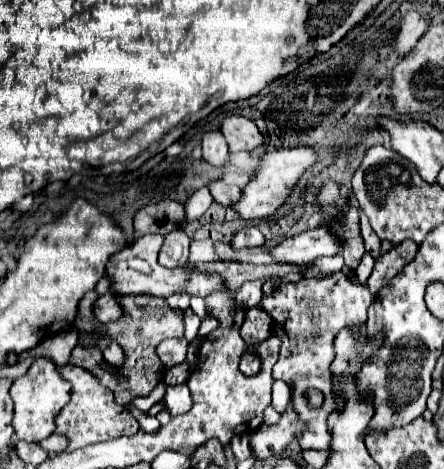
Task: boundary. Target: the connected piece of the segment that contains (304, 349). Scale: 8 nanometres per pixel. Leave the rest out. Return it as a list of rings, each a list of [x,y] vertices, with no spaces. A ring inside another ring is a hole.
[[[341,271],[333,273],[327,279],[289,279],[281,285],[281,289],[271,295],[271,297],[263,297],[261,307],[271,315],[273,319],[273,331],[281,337],[281,353],[279,353],[279,361],[273,367],[273,379],[283,379],[285,383],[293,383],[295,385],[295,393],[293,393],[293,403],[297,413],[301,415],[301,419],[307,423],[305,433],[299,439],[301,449],[315,449],[315,451],[323,451],[329,447],[329,431],[325,425],[327,415],[333,411],[333,407],[337,407],[337,395],[333,393],[333,385],[331,385],[331,375],[329,375],[329,365],[333,361],[333,339],[335,335],[343,329],[343,327],[361,327],[367,319],[367,309],[373,303],[373,295],[369,293],[369,289],[365,285],[353,283],[349,281]],[[309,389],[319,389],[325,397],[323,405],[319,409],[313,409],[305,397],[305,393]]]

